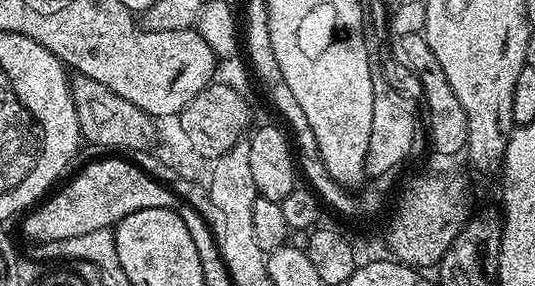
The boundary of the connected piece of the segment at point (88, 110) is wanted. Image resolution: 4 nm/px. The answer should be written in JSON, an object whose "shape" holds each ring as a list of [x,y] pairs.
{"shape":[[[76,75],[71,81],[71,95],[77,108],[80,135],[86,143],[89,141],[95,146],[112,146],[115,152],[138,152],[152,145],[150,142],[155,138],[156,121],[112,89],[91,77]]]}

